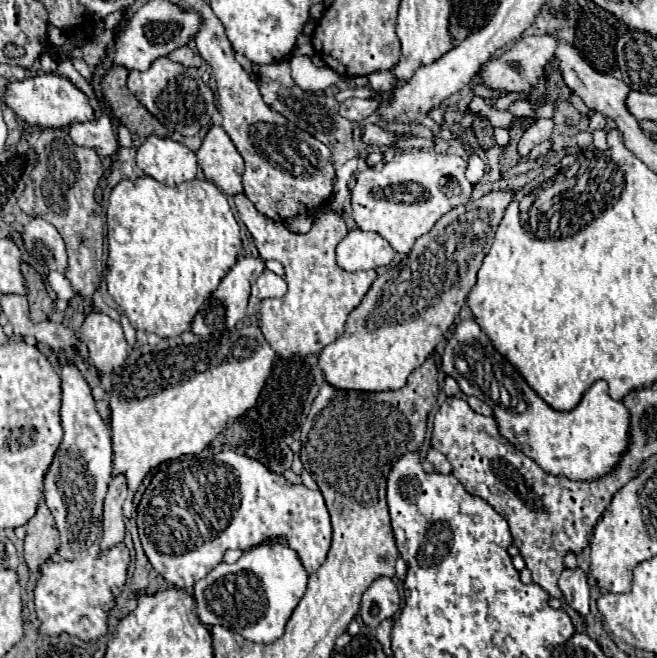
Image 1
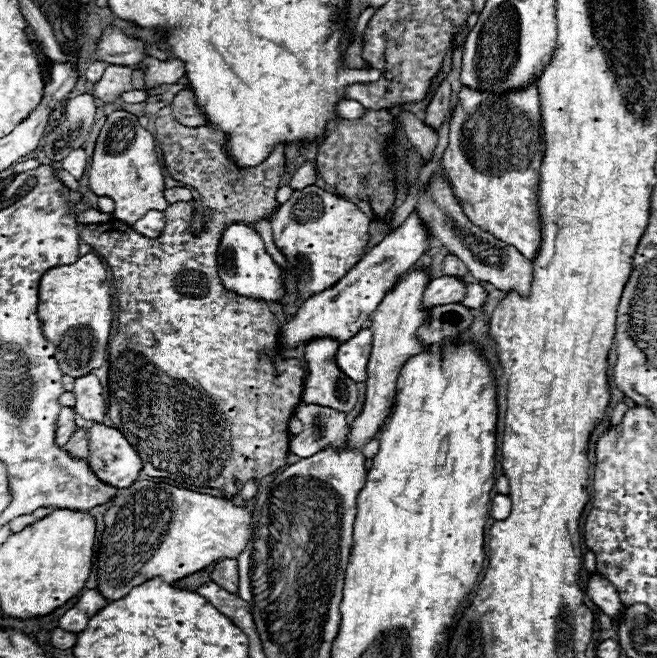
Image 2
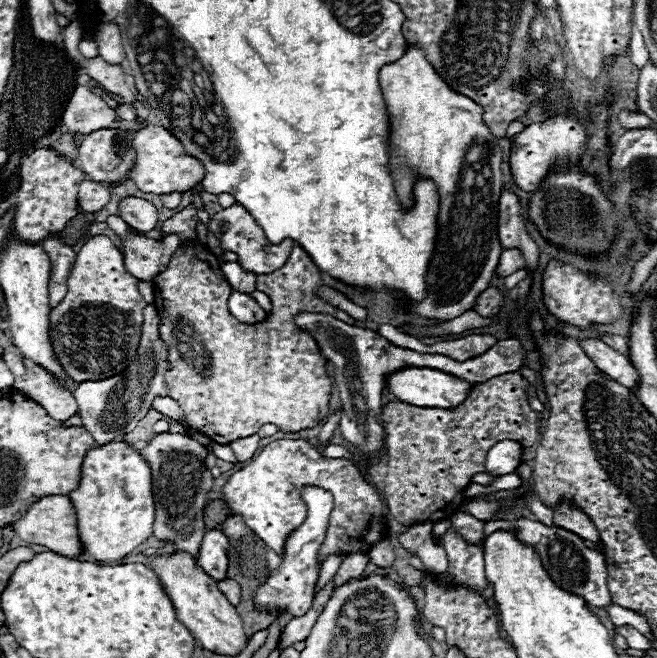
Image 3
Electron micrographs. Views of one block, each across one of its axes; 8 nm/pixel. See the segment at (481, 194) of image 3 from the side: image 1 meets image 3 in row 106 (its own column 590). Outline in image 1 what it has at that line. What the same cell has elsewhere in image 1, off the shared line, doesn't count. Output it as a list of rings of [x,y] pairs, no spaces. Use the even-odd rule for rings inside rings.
[[[474,318],[462,320],[456,326],[442,356],[442,370],[458,380],[460,390],[466,396],[476,396],[486,402],[494,410],[500,434],[552,476],[598,480],[612,472],[620,464],[624,452],[628,452],[630,412],[622,402],[608,396],[608,384],[604,380],[594,382],[574,410],[558,412],[550,408],[526,384],[520,372],[494,350]]]

